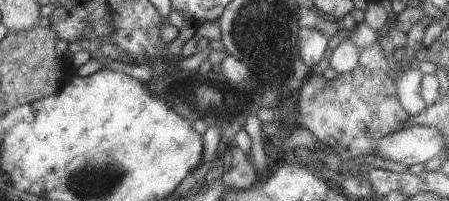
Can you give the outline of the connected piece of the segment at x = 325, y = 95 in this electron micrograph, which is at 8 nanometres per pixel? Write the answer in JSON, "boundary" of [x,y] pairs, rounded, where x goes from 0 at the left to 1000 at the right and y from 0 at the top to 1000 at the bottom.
{"boundary":[[[842,209],[808,244],[802,323],[788,353],[755,363],[744,393],[695,363],[664,468],[668,552],[661,572],[661,612],[688,642],[702,687],[737,726],[771,796],[808,791],[824,766],[837,776],[835,721],[869,667],[911,632],[911,592],[918,582],[895,512],[884,403],[869,373],[873,313],[866,279]]]}

